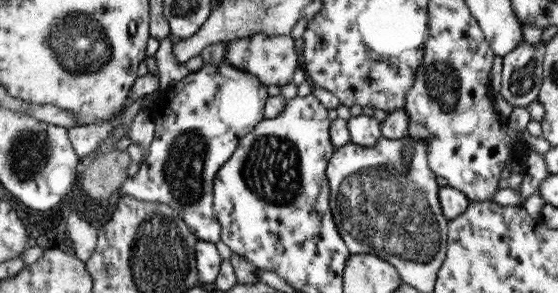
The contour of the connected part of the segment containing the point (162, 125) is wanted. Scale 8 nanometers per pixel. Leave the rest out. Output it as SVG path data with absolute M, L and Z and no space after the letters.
M224 61L203 63L199 70L189 72L170 88L172 97L164 105L160 121L158 115L154 117L154 134L144 163L139 165L136 174L122 182L113 199L128 196L145 202L165 203L178 212L190 234L197 240L216 243L220 237L220 227L213 210L213 179L232 156L239 139L263 119L266 88L253 75L237 70Z

